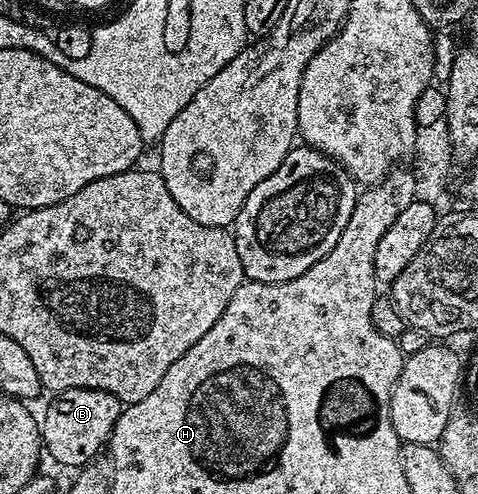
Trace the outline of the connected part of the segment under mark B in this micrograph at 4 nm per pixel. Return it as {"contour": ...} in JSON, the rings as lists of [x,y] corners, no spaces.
{"contour":[[[70,389],[56,393],[50,398],[47,410],[41,413],[41,436],[46,456],[51,456],[59,465],[68,465],[71,471],[87,467],[99,452],[104,452],[110,442],[111,432],[117,419],[123,413],[124,402],[119,401],[109,391],[96,389]]]}

